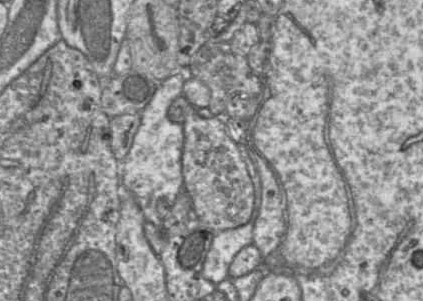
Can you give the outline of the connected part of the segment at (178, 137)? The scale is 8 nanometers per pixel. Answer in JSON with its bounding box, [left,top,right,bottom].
[121,71,188,228]

